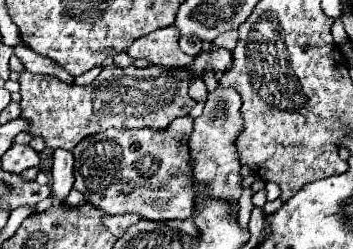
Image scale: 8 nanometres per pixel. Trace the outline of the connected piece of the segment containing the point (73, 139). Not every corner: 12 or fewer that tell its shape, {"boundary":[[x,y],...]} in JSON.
{"boundary":[[106,66],[92,84],[20,74],[22,118],[72,150],[106,128],[166,128],[188,116],[204,66]]}

